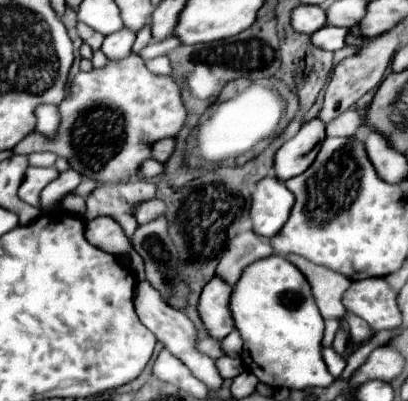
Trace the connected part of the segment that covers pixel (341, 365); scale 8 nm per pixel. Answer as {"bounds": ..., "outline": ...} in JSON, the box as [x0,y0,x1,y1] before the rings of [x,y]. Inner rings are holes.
{"bounds":[323,347,345,375],"outline":[[[331,347],[323,349],[323,361],[325,361],[327,371],[329,371],[331,375],[341,375],[343,369],[345,369],[345,359],[343,359],[341,355],[337,355]]]}

